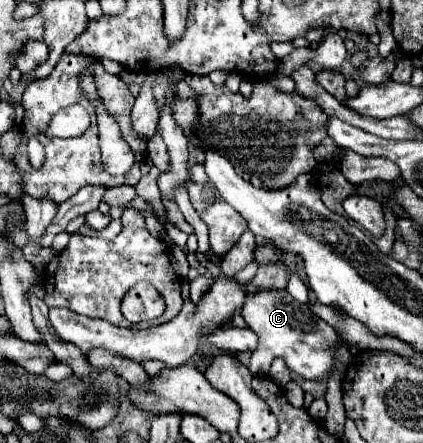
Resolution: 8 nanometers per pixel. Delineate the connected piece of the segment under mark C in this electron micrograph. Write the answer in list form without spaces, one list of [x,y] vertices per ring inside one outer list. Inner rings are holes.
[[[286,291],[258,293],[256,297],[250,297],[250,301],[242,307],[242,317],[260,339],[248,365],[254,375],[268,375],[270,361],[274,357],[282,357],[290,371],[302,375],[304,379],[318,379],[334,369],[344,371],[352,361],[350,347],[338,341],[338,333],[324,319],[314,315],[306,303],[298,303]]]

